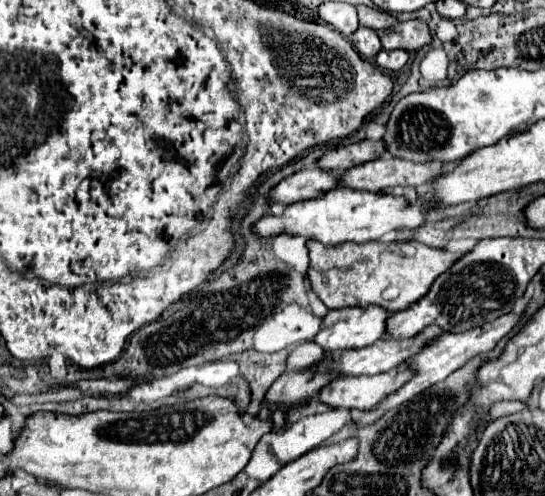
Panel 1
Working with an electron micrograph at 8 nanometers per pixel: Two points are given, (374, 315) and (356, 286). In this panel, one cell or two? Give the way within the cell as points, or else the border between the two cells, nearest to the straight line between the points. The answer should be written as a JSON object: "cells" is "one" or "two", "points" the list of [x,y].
{"cells":"two","points":[[329,309],[335,310],[347,307],[367,308],[368,306],[374,305],[381,306],[382,308],[384,308],[384,310],[387,310],[389,314]]}

